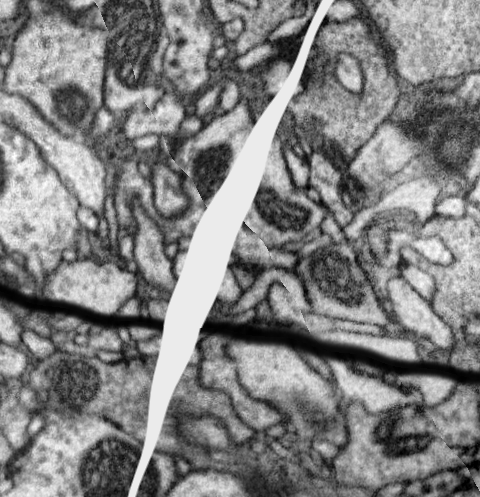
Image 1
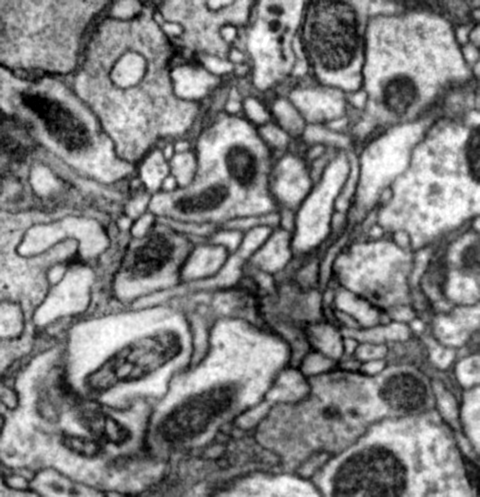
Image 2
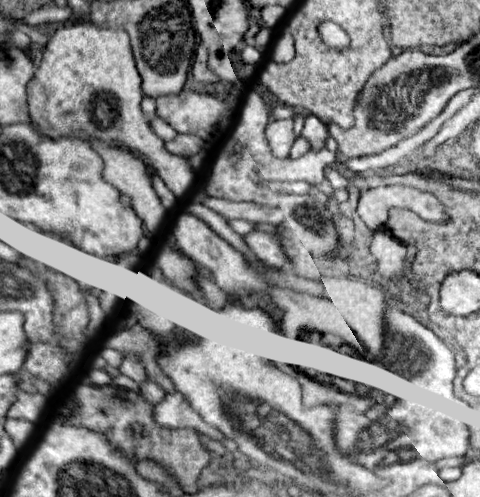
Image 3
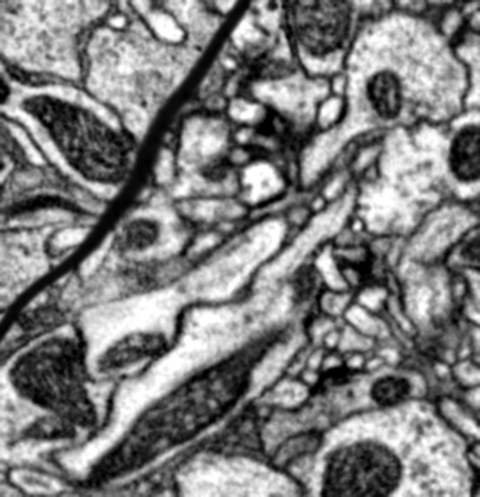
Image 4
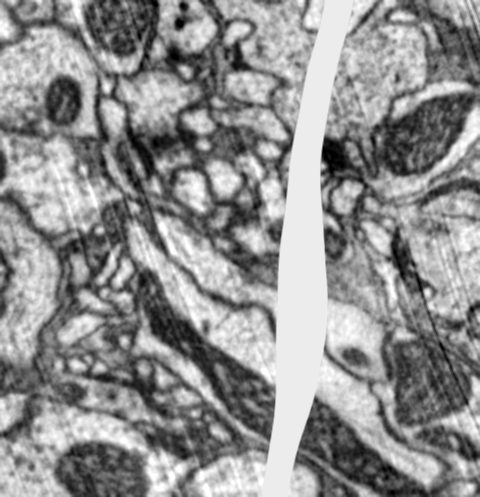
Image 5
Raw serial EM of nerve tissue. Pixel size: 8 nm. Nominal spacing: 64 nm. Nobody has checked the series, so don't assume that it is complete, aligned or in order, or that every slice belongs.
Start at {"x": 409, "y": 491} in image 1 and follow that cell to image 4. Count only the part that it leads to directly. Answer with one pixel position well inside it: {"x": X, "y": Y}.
{"x": 33, "y": 483}

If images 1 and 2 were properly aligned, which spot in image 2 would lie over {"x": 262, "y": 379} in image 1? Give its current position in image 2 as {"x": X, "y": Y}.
{"x": 244, "y": 385}

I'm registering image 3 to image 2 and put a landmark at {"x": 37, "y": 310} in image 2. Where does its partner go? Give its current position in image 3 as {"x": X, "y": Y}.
{"x": 427, "y": 282}

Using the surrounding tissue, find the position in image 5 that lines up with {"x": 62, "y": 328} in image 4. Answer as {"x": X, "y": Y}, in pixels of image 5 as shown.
{"x": 412, "y": 337}

